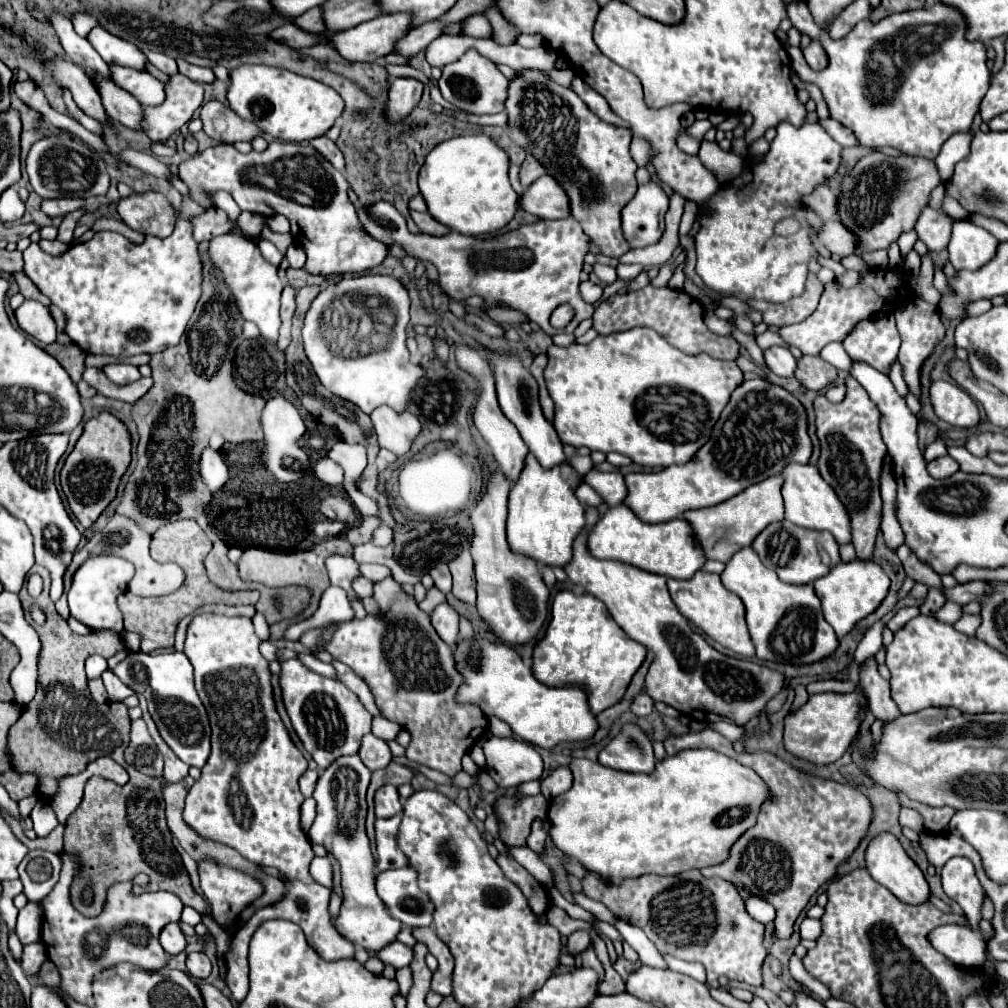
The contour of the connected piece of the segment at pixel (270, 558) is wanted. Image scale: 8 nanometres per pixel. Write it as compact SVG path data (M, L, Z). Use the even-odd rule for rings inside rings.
M332 537L332 539L324 539L322 543L314 545L314 549L308 549L308 551L298 551L298 553L290 553L290 555L282 555L282 553L272 553L272 551L266 551L266 549L246 549L238 561L238 573L240 573L240 579L242 581L256 581L256 583L262 583L266 587L288 587L288 585L304 585L310 589L310 603L308 603L308 609L304 609L302 613L298 613L294 619L284 619L280 623L274 623L270 627L270 639L282 639L282 633L284 629L290 625L290 621L302 621L302 619L308 619L314 615L314 611L318 609L318 603L320 603L320 597L324 593L324 589L330 585L330 579L328 579L328 571L326 571L326 559L330 555L342 555L342 553L352 553L352 545L342 539L342 537Z

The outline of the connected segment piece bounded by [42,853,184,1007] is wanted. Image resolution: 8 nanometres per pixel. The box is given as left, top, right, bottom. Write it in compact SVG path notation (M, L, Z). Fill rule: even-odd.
M60 853L60 857L60 881L48 893L48 897L42 899L42 943L48 951L50 961L60 973L60 991L82 1005L94 1007L92 981L104 969L114 967L118 963L132 963L144 971L158 971L168 965L168 953L162 949L158 937L166 923L174 923L180 919L180 911L184 905L172 893L146 891L136 897L130 893L130 883L118 883L116 887L112 887L112 891L108 891L104 911L98 917L88 919L78 913L70 901L70 885L80 869L80 859L72 853Z

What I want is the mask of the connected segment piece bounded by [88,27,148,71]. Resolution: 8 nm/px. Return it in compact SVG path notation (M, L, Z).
M94 27L88 33L88 41L92 43L92 47L100 53L100 57L108 65L122 65L122 67L130 67L134 71L146 71L148 59L134 43L108 35L108 31L104 31L102 27Z

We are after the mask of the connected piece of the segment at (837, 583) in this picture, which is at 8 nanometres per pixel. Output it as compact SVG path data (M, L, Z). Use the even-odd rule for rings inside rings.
M854 559L850 563L840 563L826 577L814 581L816 595L822 601L824 617L838 637L844 637L860 619L874 613L888 595L888 587L890 579L874 559Z

